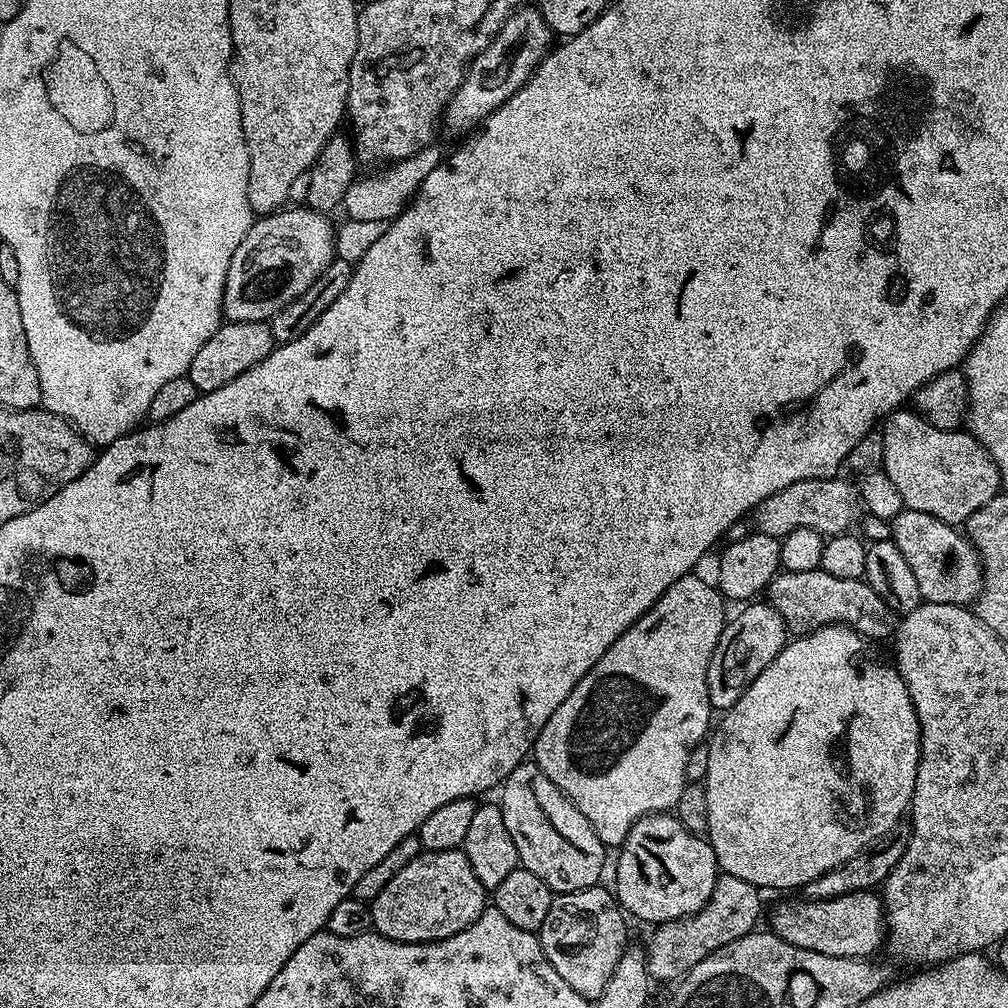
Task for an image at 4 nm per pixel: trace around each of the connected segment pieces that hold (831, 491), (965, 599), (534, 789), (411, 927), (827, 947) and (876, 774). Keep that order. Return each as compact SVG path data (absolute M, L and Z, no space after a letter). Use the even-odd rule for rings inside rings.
M841 478L827 480L803 480L794 482L794 486L786 486L786 490L778 490L778 494L770 494L754 510L755 531L783 538L794 530L814 530L821 536L838 536L849 531L852 523L862 516L862 501L859 491L852 488Z
M905 510L890 522L890 538L902 550L914 579L918 582L921 601L929 604L971 605L984 582L980 555L959 527L942 522L930 514Z
M525 762L510 770L498 795L506 830L510 830L514 850L518 850L519 867L538 874L556 894L595 888L601 883L606 845L594 834L594 826L582 818L580 811L542 774L535 762Z
M463 850L421 851L370 901L372 926L387 940L403 944L425 944L450 938L458 934L458 930L466 930L466 926L482 915L486 907L484 896L486 889L474 878L474 870Z
M875 891L847 892L845 896L830 898L829 900L799 899L792 900L789 904L780 904L772 912L771 931L775 932L778 938L790 942L790 946L814 950L818 954L868 958L873 955L871 952L879 944L881 947L885 943L886 921L884 918L884 902Z
M827 624L805 636L796 636L785 643L784 648L750 682L750 686L734 702L734 706L723 713L724 724L717 723L710 739L707 741L708 761L706 762L706 778L703 786L706 790L706 818L708 830L706 839L716 855L717 869L725 876L742 878L742 882L750 882L755 888L796 888L803 889L805 884L814 882L818 874L826 874L826 870L834 870L842 866L859 852L871 849L900 819L905 819L909 811L918 762L920 761L920 723L914 710L914 702L910 702L910 694L906 682L902 682L900 673L891 663L879 660L872 652L864 652L865 637L860 636L845 624Z

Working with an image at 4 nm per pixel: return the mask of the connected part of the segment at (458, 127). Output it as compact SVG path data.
M525 6L513 12L506 30L499 33L498 42L483 53L485 64L472 62L467 65L460 89L453 94L448 107L444 109L442 124L452 132L464 132L460 134L471 133L483 124L489 114L498 110L506 98L514 95L532 77L534 70L548 55L553 43L551 40L554 40L554 33L535 7Z

